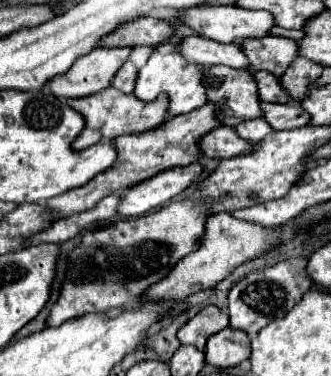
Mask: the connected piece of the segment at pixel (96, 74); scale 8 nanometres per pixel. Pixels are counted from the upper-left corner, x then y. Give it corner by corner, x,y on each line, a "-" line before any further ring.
103,46
79,58
67,74
53,78
47,86
61,98
91,96
111,86
113,76
127,62
131,48

